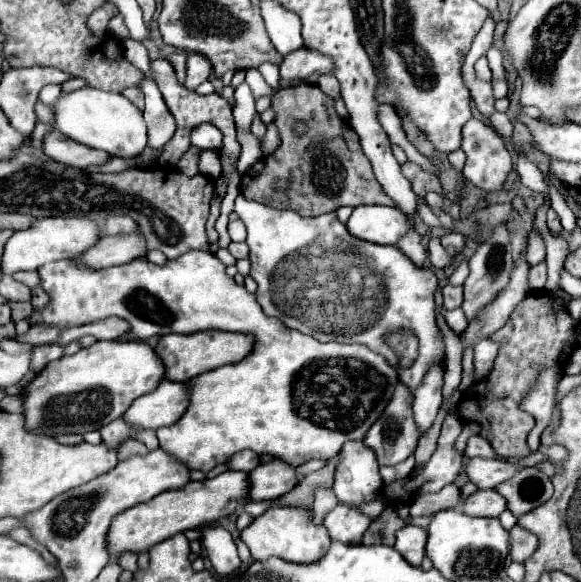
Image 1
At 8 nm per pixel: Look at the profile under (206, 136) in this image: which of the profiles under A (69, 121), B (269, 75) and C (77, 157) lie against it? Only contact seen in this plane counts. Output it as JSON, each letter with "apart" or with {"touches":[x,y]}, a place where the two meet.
{"A":"apart","B":"apart","C":"apart"}

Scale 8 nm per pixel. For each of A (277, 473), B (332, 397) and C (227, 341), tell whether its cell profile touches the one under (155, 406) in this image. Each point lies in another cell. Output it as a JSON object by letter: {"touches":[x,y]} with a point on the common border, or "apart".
{"A":"apart","B":{"touches":[183,414]},"C":{"touches":[176,381]}}

